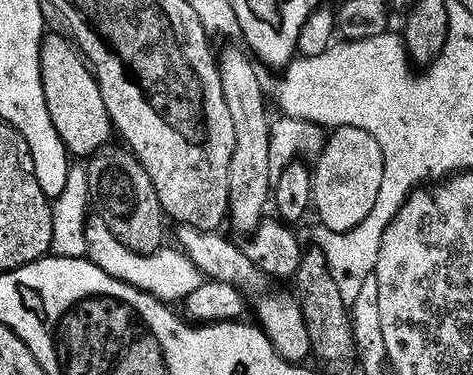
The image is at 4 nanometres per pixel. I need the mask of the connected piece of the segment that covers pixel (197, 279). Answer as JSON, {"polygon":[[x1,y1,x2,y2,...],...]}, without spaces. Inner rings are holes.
{"polygon":[[92,216,86,227,87,257,95,266,103,269,108,276,155,296,166,305,185,302,195,291,201,289,205,282,204,275,182,250,164,247,151,255,135,254,107,229,102,218]]}

